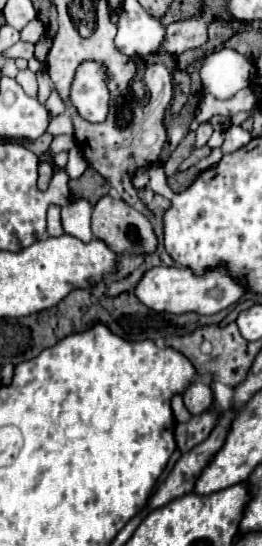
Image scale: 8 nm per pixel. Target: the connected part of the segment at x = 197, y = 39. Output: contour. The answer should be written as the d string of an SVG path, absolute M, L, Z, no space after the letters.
M198 16L194 20L174 22L174 24L166 26L162 52L178 56L188 48L202 46L206 42L206 38L208 38L206 36L206 28L208 28L208 24L202 20L202 16Z

